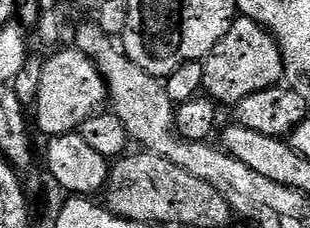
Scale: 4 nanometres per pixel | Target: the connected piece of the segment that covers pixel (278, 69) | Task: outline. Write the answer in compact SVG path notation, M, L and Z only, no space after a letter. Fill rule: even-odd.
M238 16L231 23L231 31L211 47L205 56L203 67L203 93L217 102L218 106L235 107L247 95L255 95L255 91L270 89L272 85L282 84L285 72L283 71L283 55L269 32L259 23L251 19Z

